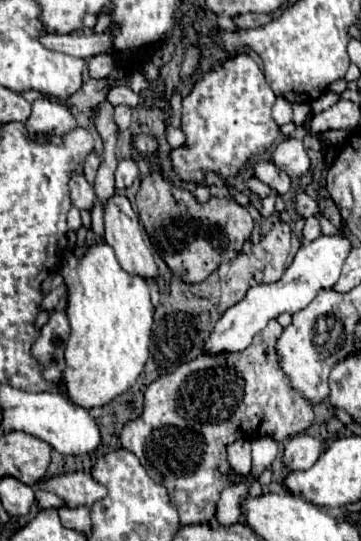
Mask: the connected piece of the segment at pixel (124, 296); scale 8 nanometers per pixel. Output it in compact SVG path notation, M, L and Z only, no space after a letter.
M107 243L89 247L82 258L71 252L64 255L59 273L67 281L67 315L71 323L63 373L67 395L77 407L103 407L135 385L149 357L153 327L149 287L141 277L131 277L121 269Z

